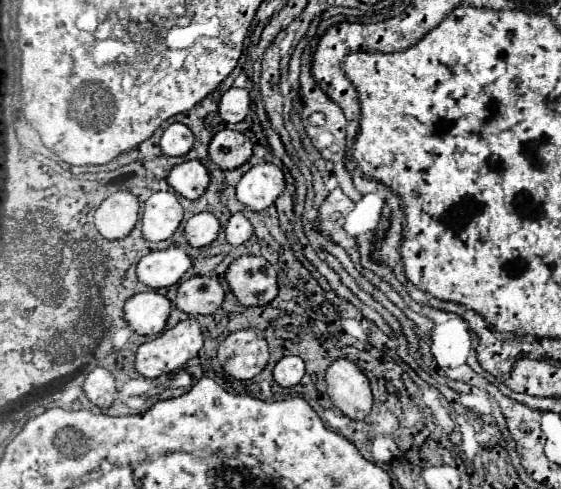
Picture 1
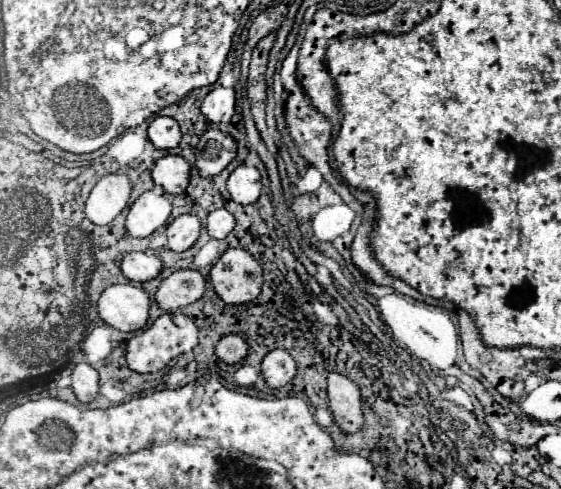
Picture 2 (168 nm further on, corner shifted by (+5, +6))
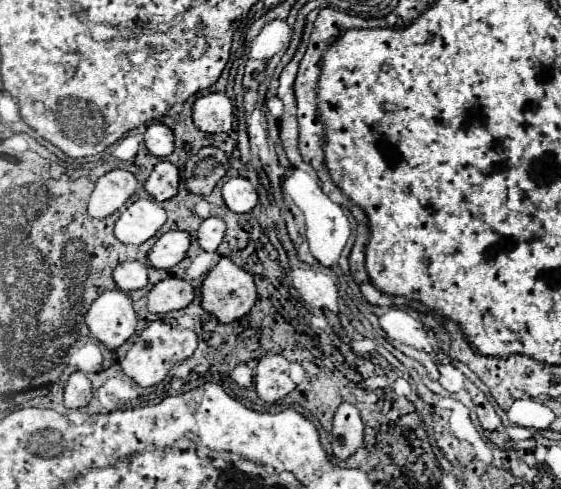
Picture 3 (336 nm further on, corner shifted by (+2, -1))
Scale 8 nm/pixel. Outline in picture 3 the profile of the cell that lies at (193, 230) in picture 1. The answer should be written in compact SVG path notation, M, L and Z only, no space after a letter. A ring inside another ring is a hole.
M169 231L157 239L147 259L155 269L171 269L187 255L187 249L189 249L189 233Z

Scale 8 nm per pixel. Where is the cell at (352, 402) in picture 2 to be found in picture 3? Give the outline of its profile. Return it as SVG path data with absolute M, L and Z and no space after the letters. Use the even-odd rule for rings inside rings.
M341 403L331 429L331 447L333 455L339 461L351 457L363 445L363 421L359 411L351 403Z

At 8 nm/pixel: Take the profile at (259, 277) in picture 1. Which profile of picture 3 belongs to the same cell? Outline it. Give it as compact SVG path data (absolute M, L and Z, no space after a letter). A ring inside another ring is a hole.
M223 257L203 279L201 283L201 307L213 315L219 323L227 325L231 321L241 319L243 315L247 315L251 311L251 307L257 301L257 291L255 291L255 283L253 277L243 271L241 267L237 267L231 259Z

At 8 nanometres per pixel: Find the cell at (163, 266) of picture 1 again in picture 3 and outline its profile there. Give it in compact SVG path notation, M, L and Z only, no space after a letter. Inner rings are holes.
M139 261L119 263L113 271L113 281L125 293L141 289L147 285L147 267Z

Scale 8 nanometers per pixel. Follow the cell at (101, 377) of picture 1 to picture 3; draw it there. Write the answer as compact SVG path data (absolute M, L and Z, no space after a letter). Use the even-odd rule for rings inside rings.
M73 373L65 383L63 403L67 409L79 409L91 401L91 395L91 381L85 377L85 373Z

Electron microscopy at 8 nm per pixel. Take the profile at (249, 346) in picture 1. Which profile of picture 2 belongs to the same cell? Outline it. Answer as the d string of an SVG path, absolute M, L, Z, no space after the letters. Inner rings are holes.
M226 334L216 344L216 356L226 364L240 364L246 360L250 344L242 334Z

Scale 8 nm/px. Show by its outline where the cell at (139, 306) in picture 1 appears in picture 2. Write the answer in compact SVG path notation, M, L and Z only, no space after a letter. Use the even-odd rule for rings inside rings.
M130 282L116 284L104 290L98 300L100 318L120 332L142 330L148 322L150 298L148 294Z

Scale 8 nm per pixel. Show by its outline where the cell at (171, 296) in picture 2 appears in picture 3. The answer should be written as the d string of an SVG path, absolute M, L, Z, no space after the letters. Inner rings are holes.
M169 277L153 285L147 293L147 309L151 313L169 313L187 307L193 301L193 287L177 277Z

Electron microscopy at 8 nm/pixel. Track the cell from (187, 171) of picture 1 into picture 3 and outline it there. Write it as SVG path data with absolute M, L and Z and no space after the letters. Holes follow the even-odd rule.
M159 161L153 167L153 173L145 181L145 191L155 201L167 201L171 199L179 189L179 171L169 161Z

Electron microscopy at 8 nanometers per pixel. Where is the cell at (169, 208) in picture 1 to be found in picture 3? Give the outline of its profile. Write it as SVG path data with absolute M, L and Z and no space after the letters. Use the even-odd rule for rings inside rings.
M139 199L119 215L115 237L125 245L141 245L163 227L165 219L167 213L155 199Z

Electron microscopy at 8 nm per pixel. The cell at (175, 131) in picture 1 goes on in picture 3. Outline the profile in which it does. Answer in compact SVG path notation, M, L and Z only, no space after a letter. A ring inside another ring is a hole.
M153 123L145 131L145 145L149 153L157 157L167 157L173 153L173 131L161 123Z

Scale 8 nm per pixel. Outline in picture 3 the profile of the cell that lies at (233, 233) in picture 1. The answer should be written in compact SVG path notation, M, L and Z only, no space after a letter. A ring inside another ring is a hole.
M209 217L197 229L199 247L205 249L205 251L215 251L219 247L219 243L223 241L223 235L225 235L225 223L223 223L223 219Z

